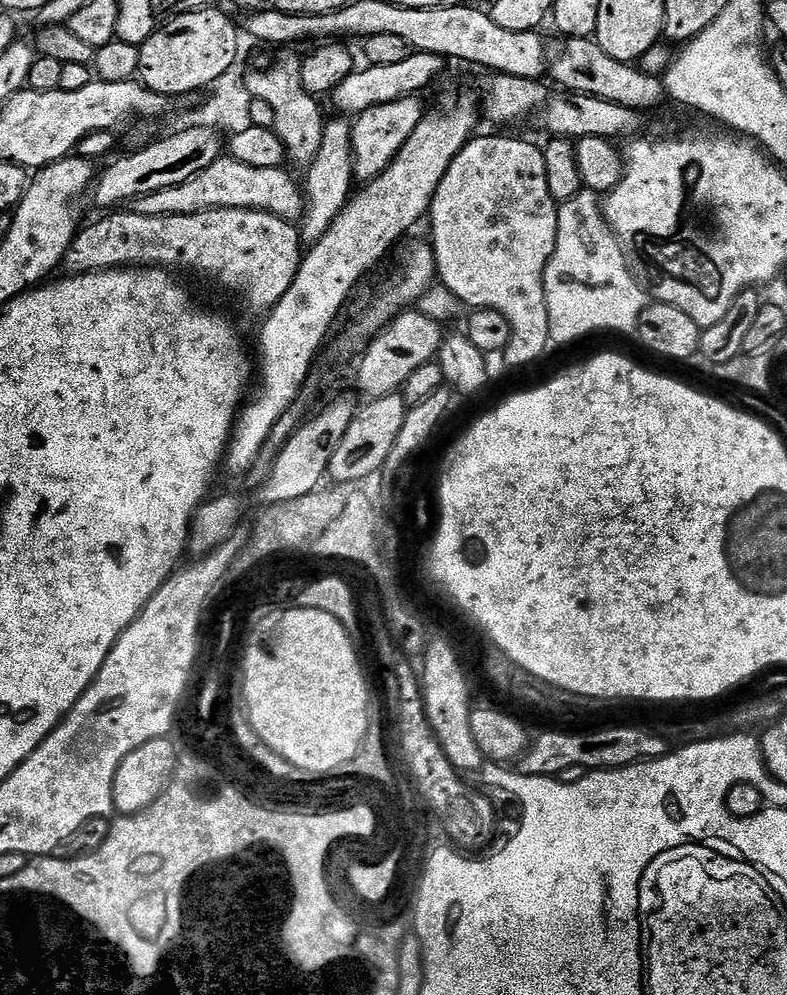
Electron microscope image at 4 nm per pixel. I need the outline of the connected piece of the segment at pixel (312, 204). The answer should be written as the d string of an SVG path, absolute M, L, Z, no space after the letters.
M329 119L324 126L322 146L318 146L318 154L307 165L308 177L302 180L304 193L304 215L298 221L300 239L305 245L317 244L334 226L334 218L349 202L353 195L354 173L352 171L352 126L347 119Z

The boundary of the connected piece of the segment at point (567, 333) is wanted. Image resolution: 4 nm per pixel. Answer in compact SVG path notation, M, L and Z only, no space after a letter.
M581 190L559 209L556 249L544 275L551 339L568 344L591 332L631 333L644 309L646 289L632 275L616 234L604 219L601 197Z

